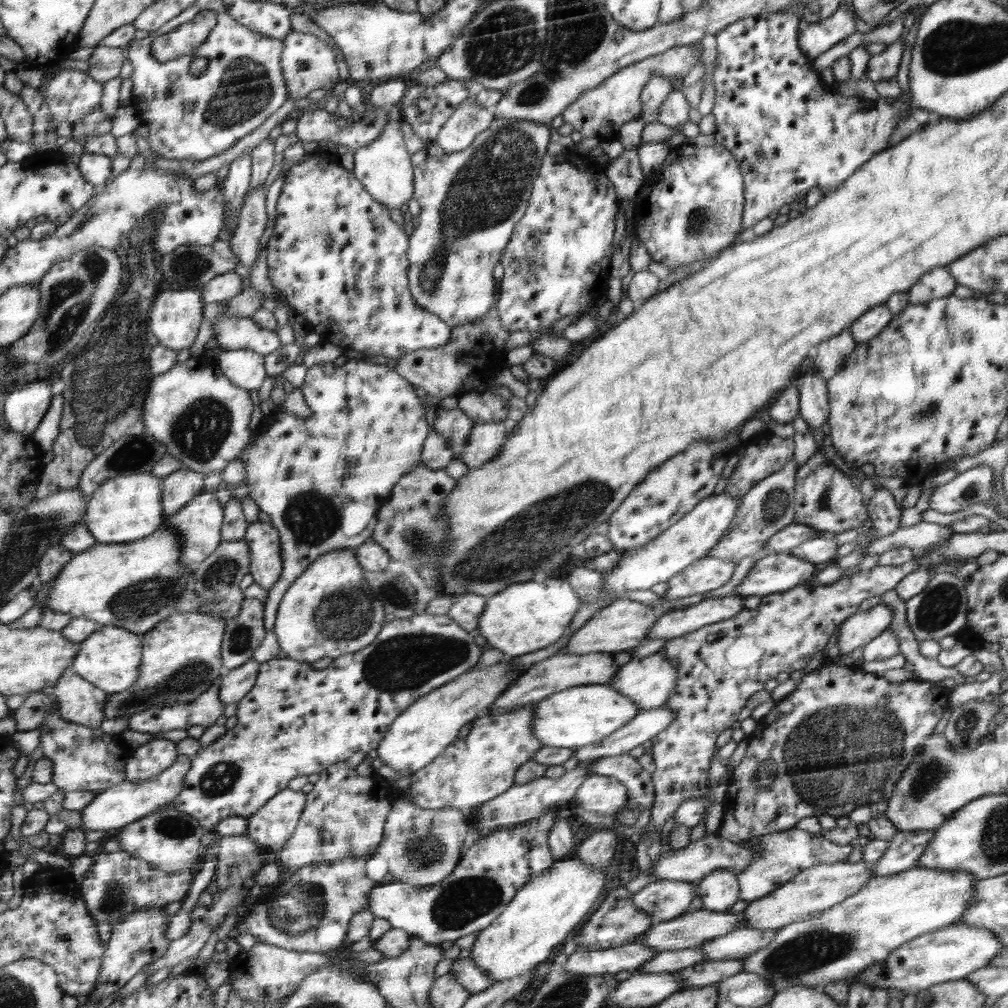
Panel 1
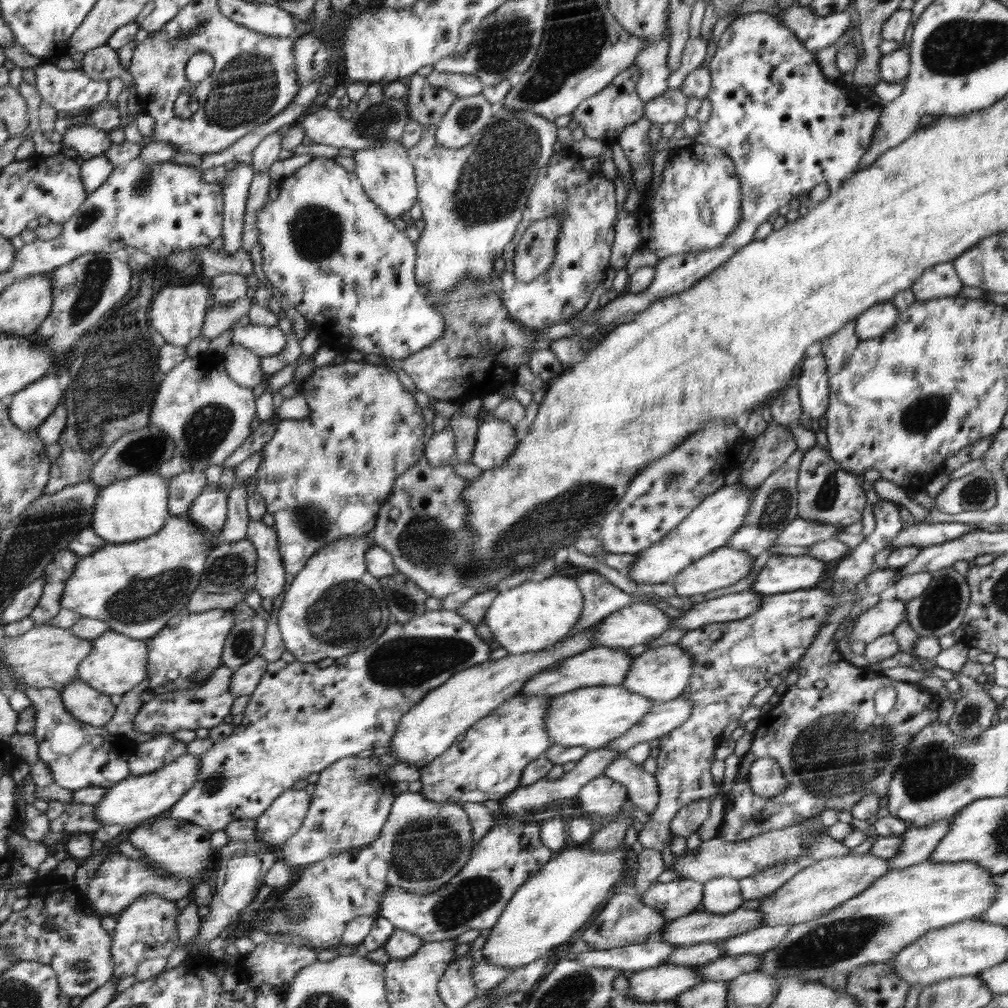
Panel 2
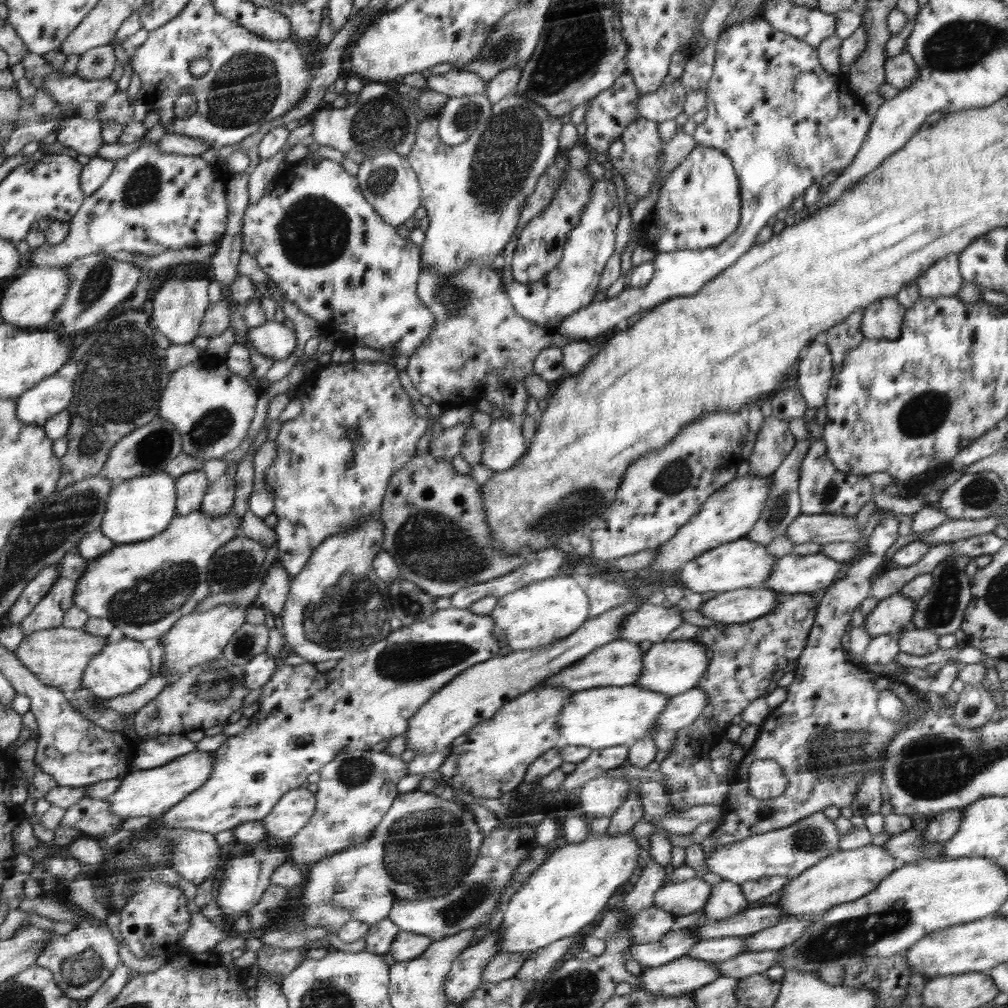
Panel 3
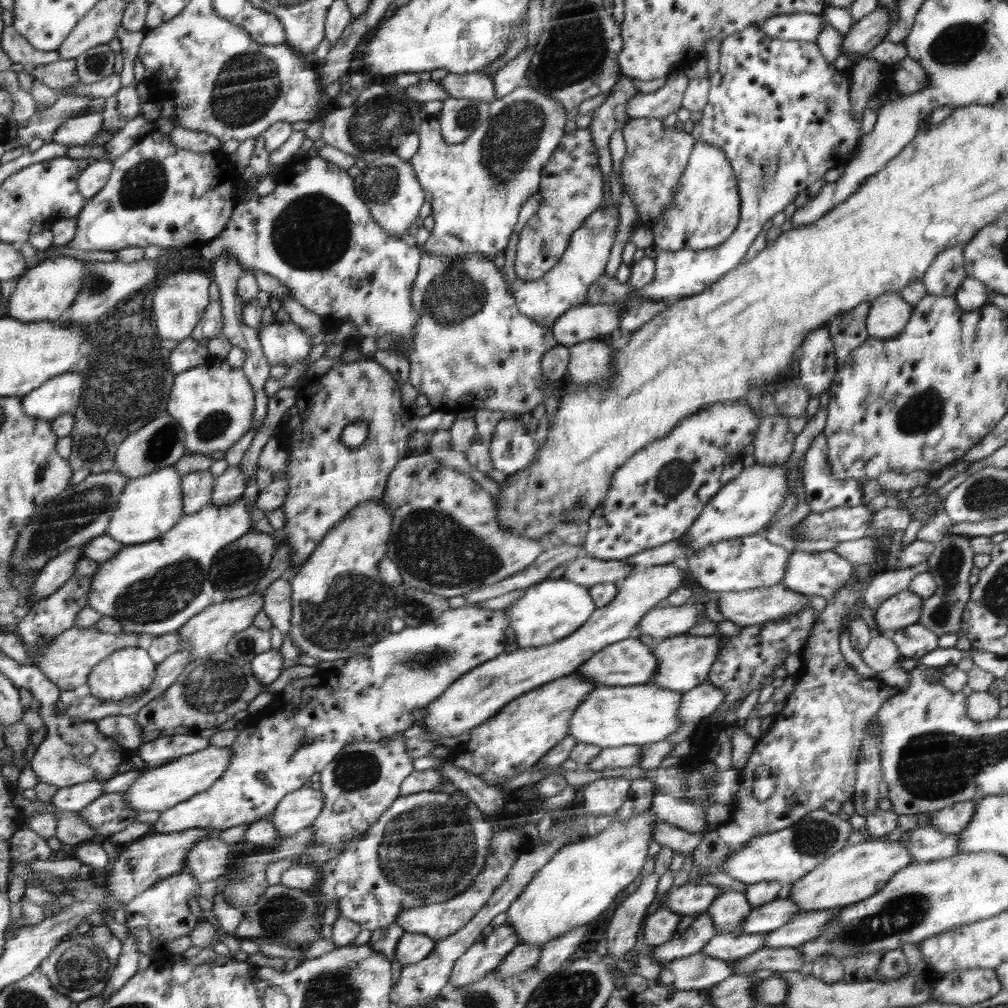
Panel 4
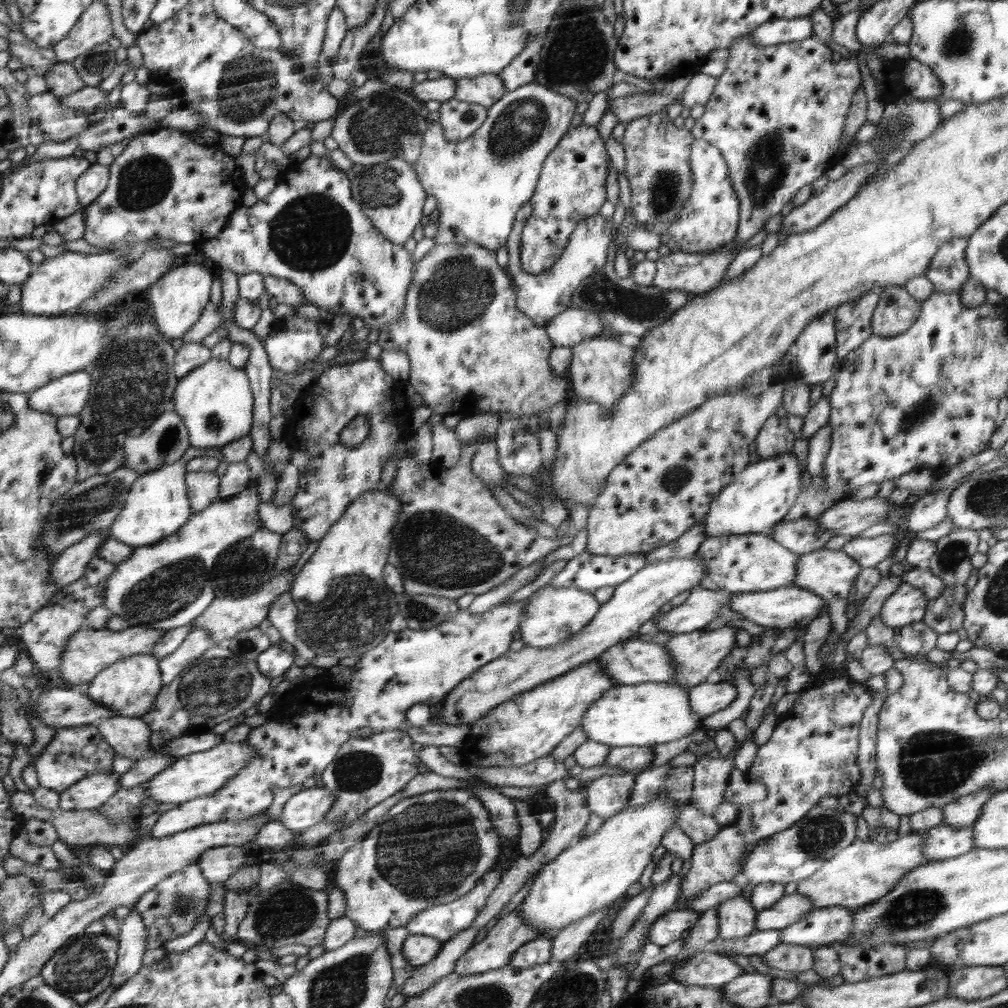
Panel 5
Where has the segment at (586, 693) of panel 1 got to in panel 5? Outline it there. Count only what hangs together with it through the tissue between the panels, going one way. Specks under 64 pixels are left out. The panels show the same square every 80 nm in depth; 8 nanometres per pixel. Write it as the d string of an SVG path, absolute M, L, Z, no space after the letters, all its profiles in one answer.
M671 682L618 684L590 706L578 728L585 732L587 740L603 742L612 747L650 747L690 735L696 727L699 730L704 728L702 715L697 714L690 703L689 690Z

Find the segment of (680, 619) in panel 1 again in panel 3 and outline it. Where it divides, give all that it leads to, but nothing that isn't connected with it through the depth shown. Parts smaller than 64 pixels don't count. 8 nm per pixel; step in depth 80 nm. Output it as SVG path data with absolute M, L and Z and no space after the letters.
M764 586L736 589L717 594L699 609L714 622L740 624L773 611L780 593Z

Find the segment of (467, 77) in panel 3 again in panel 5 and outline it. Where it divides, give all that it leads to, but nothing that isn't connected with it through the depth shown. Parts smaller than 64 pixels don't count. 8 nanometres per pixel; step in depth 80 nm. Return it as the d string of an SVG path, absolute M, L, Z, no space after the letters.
M482 74L474 78L456 79L454 98L464 101L481 104L488 108L497 100L500 100L506 93L504 83L497 75Z

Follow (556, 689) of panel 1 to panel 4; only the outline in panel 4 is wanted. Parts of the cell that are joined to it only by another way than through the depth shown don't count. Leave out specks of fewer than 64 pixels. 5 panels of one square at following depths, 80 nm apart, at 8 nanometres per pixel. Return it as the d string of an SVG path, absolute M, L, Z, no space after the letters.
M630 636L623 641L608 645L602 652L596 653L594 657L580 665L574 671L581 674L583 678L595 682L597 686L630 686L650 682L655 677L657 660L652 646L643 644L640 639Z

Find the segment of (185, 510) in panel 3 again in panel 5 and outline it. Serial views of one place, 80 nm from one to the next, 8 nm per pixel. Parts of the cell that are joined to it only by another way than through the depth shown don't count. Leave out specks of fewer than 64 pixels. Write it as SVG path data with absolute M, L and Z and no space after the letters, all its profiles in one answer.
M187 472L187 490L195 513L207 509L218 498L218 476L213 472Z

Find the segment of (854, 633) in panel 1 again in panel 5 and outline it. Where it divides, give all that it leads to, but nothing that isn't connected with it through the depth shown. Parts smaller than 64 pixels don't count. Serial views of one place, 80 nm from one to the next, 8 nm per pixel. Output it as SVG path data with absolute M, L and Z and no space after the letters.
M903 582L886 599L878 615L886 626L906 626L923 619L928 601L922 589Z

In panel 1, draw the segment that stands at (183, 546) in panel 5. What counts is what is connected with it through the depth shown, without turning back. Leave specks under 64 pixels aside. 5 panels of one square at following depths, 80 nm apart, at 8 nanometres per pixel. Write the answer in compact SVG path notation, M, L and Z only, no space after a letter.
M162 525L150 536L138 541L118 545L96 544L80 554L75 554L71 564L60 570L56 580L52 580L54 584L44 584L36 580L27 588L35 594L36 606L41 606L44 610L65 612L72 618L86 617L88 620L117 626L142 636L171 616L180 596L190 586L195 569L192 566L183 566L184 544L178 530Z

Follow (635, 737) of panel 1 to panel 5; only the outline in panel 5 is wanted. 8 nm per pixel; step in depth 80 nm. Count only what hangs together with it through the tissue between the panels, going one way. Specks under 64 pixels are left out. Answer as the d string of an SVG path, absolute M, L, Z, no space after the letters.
M704 681L697 687L689 690L691 694L690 705L694 707L697 714L706 719L710 714L726 708L737 697L737 688L734 684L728 683L708 683Z

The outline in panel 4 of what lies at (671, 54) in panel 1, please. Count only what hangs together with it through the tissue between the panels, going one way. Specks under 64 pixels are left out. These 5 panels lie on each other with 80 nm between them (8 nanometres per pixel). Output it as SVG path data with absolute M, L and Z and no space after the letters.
M623 76L622 80L609 90L609 96L602 105L592 112L589 129L594 138L595 150L598 150L599 167L603 171L604 178L608 178L608 182L613 168L609 149L610 136L612 132L623 130L627 125L630 120L627 105L637 92L632 79Z

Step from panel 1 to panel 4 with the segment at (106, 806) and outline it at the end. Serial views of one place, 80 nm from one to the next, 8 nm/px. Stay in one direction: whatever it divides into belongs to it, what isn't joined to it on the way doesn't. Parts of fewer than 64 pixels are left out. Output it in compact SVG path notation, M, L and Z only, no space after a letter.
M212 746L204 750L182 756L159 766L154 766L149 771L140 773L137 779L126 790L123 800L132 810L149 811L158 810L164 812L181 802L187 801L195 794L203 793L210 789L227 769L228 763L231 762L231 750L229 746L218 748Z

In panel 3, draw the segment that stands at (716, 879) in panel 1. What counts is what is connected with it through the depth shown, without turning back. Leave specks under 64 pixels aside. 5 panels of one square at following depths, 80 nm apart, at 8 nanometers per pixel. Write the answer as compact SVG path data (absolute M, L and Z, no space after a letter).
M722 879L716 884L704 906L704 916L708 920L728 920L732 916L744 910L748 910L749 903L741 892L741 886L738 883Z

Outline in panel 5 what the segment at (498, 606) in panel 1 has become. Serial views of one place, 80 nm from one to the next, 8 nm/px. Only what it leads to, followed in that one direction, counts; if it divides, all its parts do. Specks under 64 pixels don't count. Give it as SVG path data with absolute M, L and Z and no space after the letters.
M542 587L531 596L531 602L524 612L520 634L525 646L546 648L560 645L576 633L582 632L596 617L601 603L595 595L579 588Z

